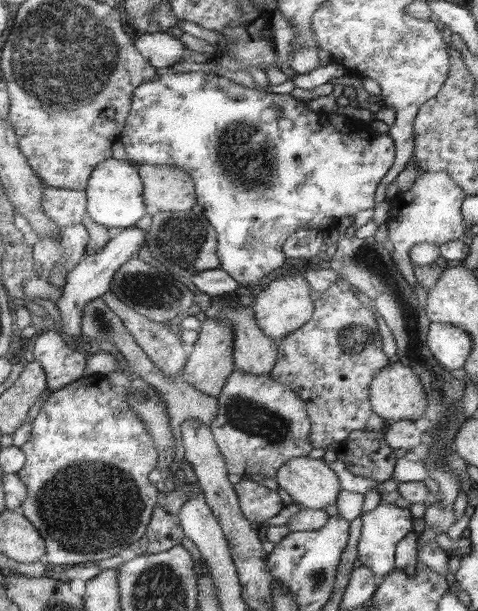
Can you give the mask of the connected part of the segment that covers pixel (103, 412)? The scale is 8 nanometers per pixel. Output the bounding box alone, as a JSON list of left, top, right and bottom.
[18,374,160,566]

